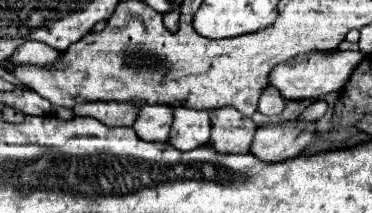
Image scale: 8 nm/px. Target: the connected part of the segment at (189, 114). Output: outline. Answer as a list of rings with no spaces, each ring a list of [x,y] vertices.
[[[174,108],[174,124],[168,142],[178,150],[192,150],[210,140],[210,112],[196,108]]]

